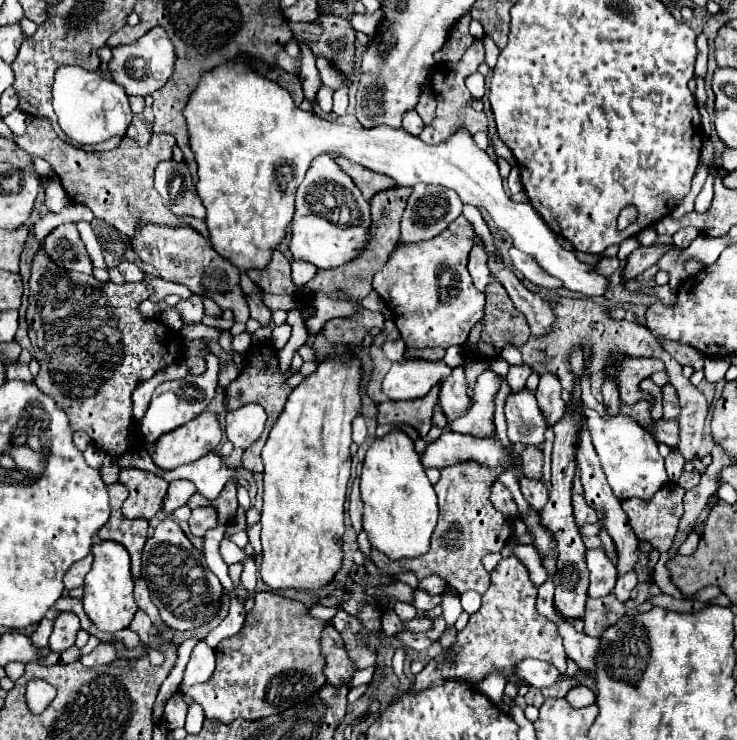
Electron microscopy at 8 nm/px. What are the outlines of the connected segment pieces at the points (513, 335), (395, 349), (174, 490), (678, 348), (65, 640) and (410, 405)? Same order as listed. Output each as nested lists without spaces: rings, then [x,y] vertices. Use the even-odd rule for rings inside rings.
[[[492,279],[488,283],[484,295],[486,296],[486,304],[480,341],[478,341],[476,347],[470,347],[468,343],[462,345],[462,351],[464,351],[466,359],[472,359],[472,361],[494,359],[502,353],[502,349],[506,345],[514,345],[516,349],[520,349],[530,337],[530,327],[528,327],[528,323],[524,323],[524,315],[520,315],[520,311],[516,311],[516,307],[512,307],[512,301],[508,299],[508,293],[504,291],[504,287],[496,279]]]
[[[400,338],[394,342],[387,342],[384,344],[382,350],[389,360],[396,362],[403,359],[405,347],[406,345],[404,344],[403,339]]]
[[[186,479],[170,481],[168,493],[166,493],[164,503],[162,503],[162,511],[164,511],[164,513],[172,513],[174,509],[186,505],[186,501],[190,499],[190,495],[192,495],[194,491],[196,491],[196,487],[192,487],[192,483],[188,483]]]
[[[662,343],[662,347],[680,363],[680,365],[690,365],[694,371],[704,369],[704,357],[698,351],[692,351],[692,347],[682,347],[680,343]]]
[[[62,613],[54,621],[54,631],[50,635],[50,651],[66,651],[74,645],[76,633],[80,631],[80,621],[72,613]]]
[[[436,385],[426,397],[414,401],[386,401],[378,405],[378,423],[406,423],[412,425],[418,435],[424,439],[432,427],[432,409],[438,403],[438,389]]]

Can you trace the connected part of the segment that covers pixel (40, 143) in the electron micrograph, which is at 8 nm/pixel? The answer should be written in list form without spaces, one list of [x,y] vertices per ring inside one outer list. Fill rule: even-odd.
[[[32,117],[24,135],[12,135],[14,143],[28,151],[32,157],[46,159],[56,175],[60,177],[62,187],[74,203],[84,203],[92,209],[94,217],[104,219],[120,233],[128,237],[134,235],[136,221],[144,219],[146,223],[160,225],[178,225],[178,217],[170,213],[164,205],[160,193],[154,189],[154,169],[162,159],[172,159],[172,147],[176,139],[172,135],[156,135],[152,133],[150,143],[146,147],[138,147],[138,143],[130,137],[124,137],[122,143],[112,151],[84,151],[66,141],[62,141],[50,127],[52,123],[44,117]]]

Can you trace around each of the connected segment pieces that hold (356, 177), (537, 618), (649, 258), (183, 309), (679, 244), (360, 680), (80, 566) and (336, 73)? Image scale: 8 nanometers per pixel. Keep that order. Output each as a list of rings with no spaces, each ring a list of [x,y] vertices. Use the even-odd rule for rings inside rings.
[[[336,159],[336,163],[352,177],[352,181],[358,185],[358,189],[362,191],[364,199],[370,201],[376,193],[384,191],[384,189],[390,189],[394,187],[396,183],[392,179],[388,179],[386,175],[380,175],[380,173],[374,173],[374,171],[368,171],[348,159]]]
[[[516,557],[502,559],[492,571],[492,583],[482,595],[482,607],[478,613],[470,615],[466,629],[458,633],[458,643],[450,649],[444,649],[442,655],[430,661],[418,675],[410,689],[412,695],[444,681],[448,677],[464,679],[484,679],[488,671],[504,669],[510,673],[514,663],[520,659],[534,657],[546,663],[552,663],[560,673],[566,673],[566,651],[562,645],[560,631],[554,621],[546,619],[536,611],[536,593],[538,589],[530,583],[526,567]],[[414,687],[418,691],[414,691]]]
[[[652,245],[652,247],[638,247],[630,253],[628,265],[624,269],[626,279],[636,279],[640,273],[644,273],[650,265],[654,265],[666,251],[670,251],[672,245]]]
[[[192,295],[186,301],[180,301],[176,305],[176,309],[182,313],[182,321],[184,323],[200,323],[204,317],[204,305],[202,305],[202,297],[200,295]]]
[[[684,227],[680,229],[676,235],[674,235],[674,247],[676,249],[686,249],[696,237],[698,237],[700,231],[696,231],[694,227]]]
[[[370,666],[366,669],[356,671],[349,685],[349,688],[352,689],[359,685],[370,683],[373,679],[373,674],[375,670],[376,666]]]
[[[90,553],[88,557],[84,557],[82,561],[76,561],[76,563],[68,569],[68,573],[64,575],[64,587],[66,587],[68,591],[74,589],[74,587],[80,587],[80,585],[84,583],[84,577],[86,577],[86,573],[90,571],[92,561],[94,561],[94,555]]]
[[[316,57],[316,67],[320,71],[320,79],[322,79],[322,85],[330,87],[330,89],[340,89],[342,85],[346,85],[346,77],[344,73],[334,67],[330,61],[324,57]]]

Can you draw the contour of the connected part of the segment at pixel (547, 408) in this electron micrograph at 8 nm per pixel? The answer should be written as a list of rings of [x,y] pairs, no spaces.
[[[542,375],[540,385],[536,389],[536,399],[542,415],[546,417],[548,427],[554,427],[566,413],[566,403],[560,397],[562,387],[558,379],[552,379],[552,375]]]

